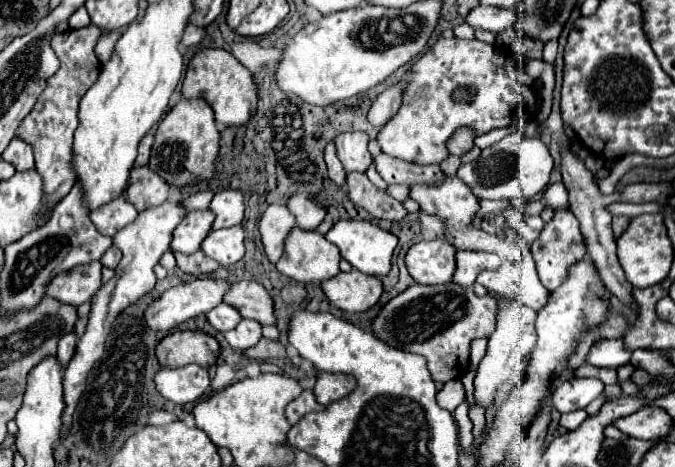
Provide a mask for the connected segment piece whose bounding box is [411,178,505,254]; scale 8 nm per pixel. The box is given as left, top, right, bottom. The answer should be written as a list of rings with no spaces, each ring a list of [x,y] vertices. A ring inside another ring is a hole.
[[[445,178],[445,182],[439,186],[415,186],[411,188],[411,198],[419,202],[423,212],[439,216],[443,224],[447,224],[447,232],[443,234],[443,240],[453,244],[457,250],[487,250],[487,252],[503,254],[505,242],[473,226],[475,212],[479,212],[479,198],[475,198],[471,188],[467,188],[467,184],[463,184],[459,178]]]

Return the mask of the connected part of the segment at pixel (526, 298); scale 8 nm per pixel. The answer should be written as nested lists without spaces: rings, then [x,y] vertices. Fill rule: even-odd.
[[[497,268],[485,270],[477,276],[477,282],[483,284],[489,292],[497,296],[515,298],[527,304],[533,310],[539,310],[549,300],[549,290],[539,282],[537,270],[521,270],[521,268]]]

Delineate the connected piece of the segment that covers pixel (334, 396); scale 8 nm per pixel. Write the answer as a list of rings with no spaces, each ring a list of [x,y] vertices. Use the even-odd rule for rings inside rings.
[[[319,372],[317,382],[313,386],[313,394],[319,404],[327,406],[329,402],[335,402],[343,396],[347,396],[355,388],[355,378],[347,374],[329,374]]]

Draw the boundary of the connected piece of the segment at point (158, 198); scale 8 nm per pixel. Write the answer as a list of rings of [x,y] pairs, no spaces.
[[[135,166],[131,170],[131,180],[125,190],[125,198],[137,208],[145,210],[165,202],[169,196],[169,184],[149,166]]]

